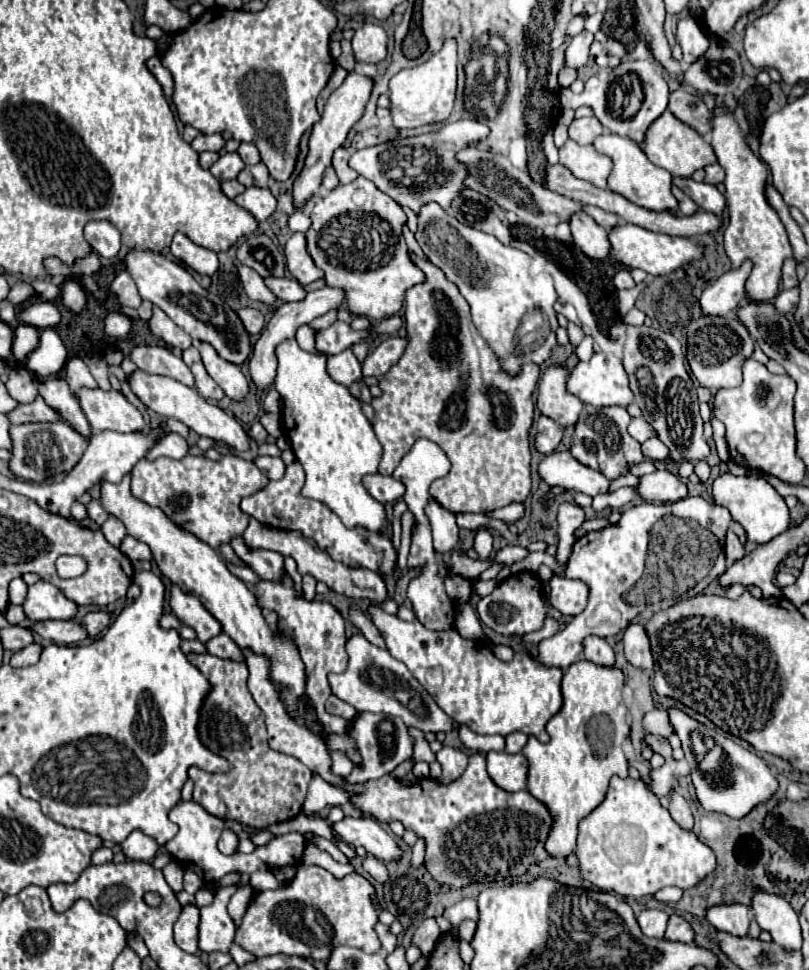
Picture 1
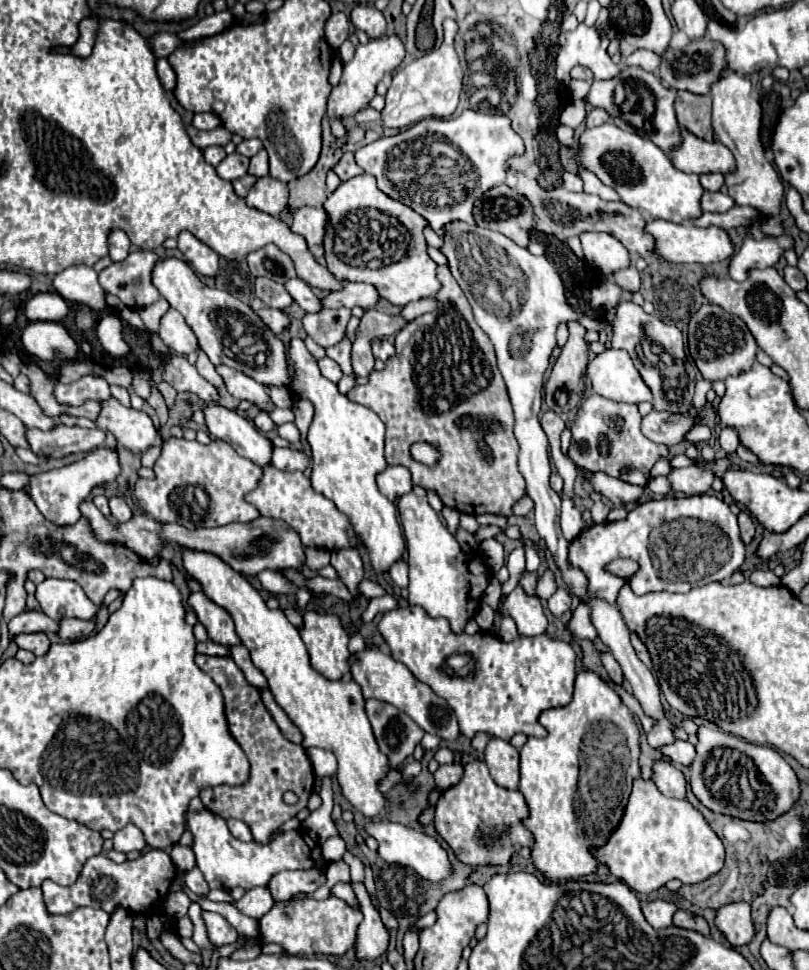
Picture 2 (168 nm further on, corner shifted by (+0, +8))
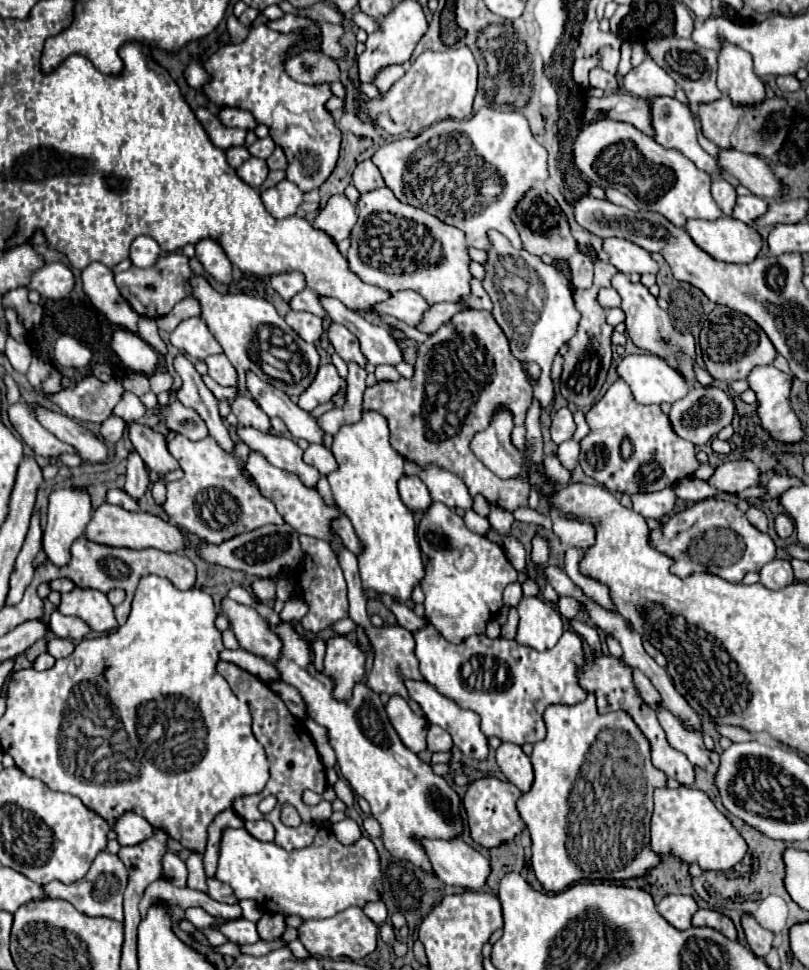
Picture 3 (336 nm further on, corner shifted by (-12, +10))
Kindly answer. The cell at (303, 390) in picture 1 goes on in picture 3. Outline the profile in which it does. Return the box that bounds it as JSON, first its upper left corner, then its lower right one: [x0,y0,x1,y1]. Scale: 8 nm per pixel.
[328,411,424,601]

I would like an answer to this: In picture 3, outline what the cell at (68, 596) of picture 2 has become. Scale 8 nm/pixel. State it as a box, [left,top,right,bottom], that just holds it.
[58,587,118,631]

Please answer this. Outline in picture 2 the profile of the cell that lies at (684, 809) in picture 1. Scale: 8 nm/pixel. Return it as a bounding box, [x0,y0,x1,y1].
[652,759,686,799]

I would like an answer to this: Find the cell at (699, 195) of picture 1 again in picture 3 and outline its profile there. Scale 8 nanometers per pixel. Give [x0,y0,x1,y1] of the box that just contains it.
[732,195,768,223]

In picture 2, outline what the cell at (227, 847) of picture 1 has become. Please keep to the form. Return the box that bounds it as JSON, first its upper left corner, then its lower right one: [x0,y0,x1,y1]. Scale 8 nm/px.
[228,819,254,841]

